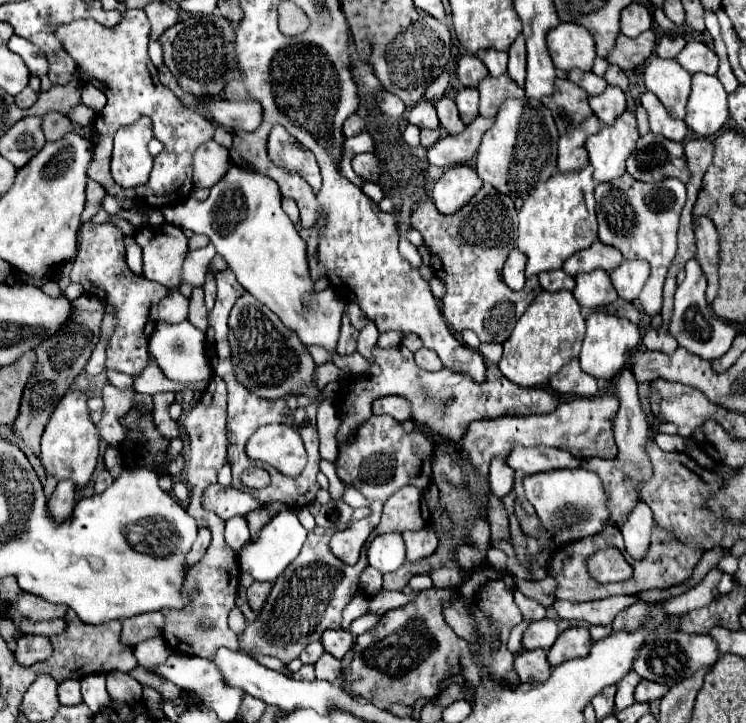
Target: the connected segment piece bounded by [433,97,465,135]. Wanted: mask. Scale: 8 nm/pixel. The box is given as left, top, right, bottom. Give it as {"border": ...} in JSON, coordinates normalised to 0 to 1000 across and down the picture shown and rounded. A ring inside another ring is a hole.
{"border":[[[594,134],[594,137],[586,137],[583,142],[583,151],[586,151],[586,159],[588,159],[588,167],[591,167],[591,176],[599,178],[602,184],[615,184],[621,181],[621,167],[615,162],[615,154],[613,154],[613,145],[607,137],[602,134]]]}

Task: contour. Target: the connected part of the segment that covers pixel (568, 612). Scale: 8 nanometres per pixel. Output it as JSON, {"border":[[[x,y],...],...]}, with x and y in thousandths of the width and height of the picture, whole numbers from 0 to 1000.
{"border":[[[814,826],[790,834],[763,834],[744,828],[741,842],[752,856],[784,856],[792,864],[819,864],[824,851],[851,831],[851,826]]]}

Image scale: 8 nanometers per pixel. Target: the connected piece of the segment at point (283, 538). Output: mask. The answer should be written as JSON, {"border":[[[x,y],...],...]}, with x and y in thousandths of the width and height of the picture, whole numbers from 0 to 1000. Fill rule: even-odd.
{"border":[[[379,704],[371,715],[361,721],[361,726],[353,729],[347,737],[347,746],[342,751],[334,751],[323,765],[320,765],[320,779],[326,790],[334,790],[345,804],[369,804],[379,787],[401,768],[406,751],[409,751],[412,734],[401,723],[398,712],[393,704]]]}

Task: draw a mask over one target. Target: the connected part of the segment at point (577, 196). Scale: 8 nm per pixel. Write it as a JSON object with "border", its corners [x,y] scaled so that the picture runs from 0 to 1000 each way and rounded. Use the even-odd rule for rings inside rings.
{"border":[[[787,228],[771,239],[744,239],[704,275],[696,292],[693,344],[706,353],[706,383],[752,372],[757,358],[800,333],[796,264],[795,231]]]}

